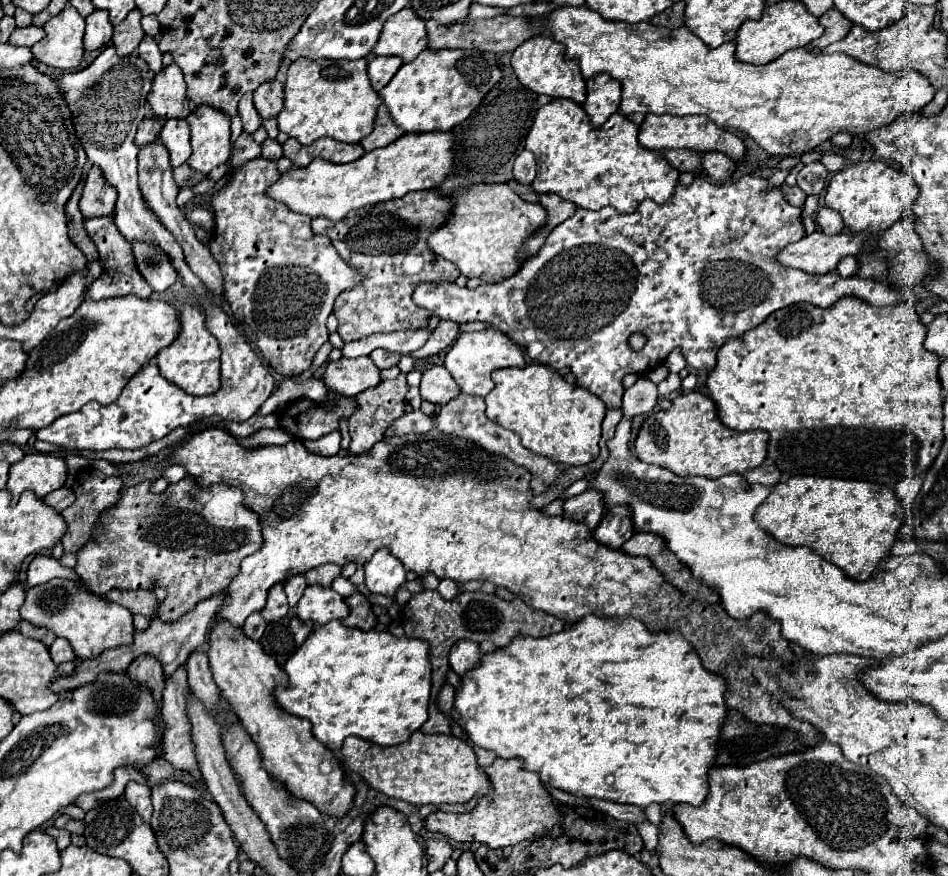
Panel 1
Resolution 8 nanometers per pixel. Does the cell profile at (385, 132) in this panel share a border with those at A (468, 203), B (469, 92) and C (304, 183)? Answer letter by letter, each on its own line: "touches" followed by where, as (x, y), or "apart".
A: apart
B: touches (392, 118)
C: touches (385, 145)

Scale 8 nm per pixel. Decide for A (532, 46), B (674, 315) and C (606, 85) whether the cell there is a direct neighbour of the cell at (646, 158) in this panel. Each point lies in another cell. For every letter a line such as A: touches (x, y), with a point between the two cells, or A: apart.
A: touches (568, 99)
B: touches (631, 212)
C: touches (591, 122)

